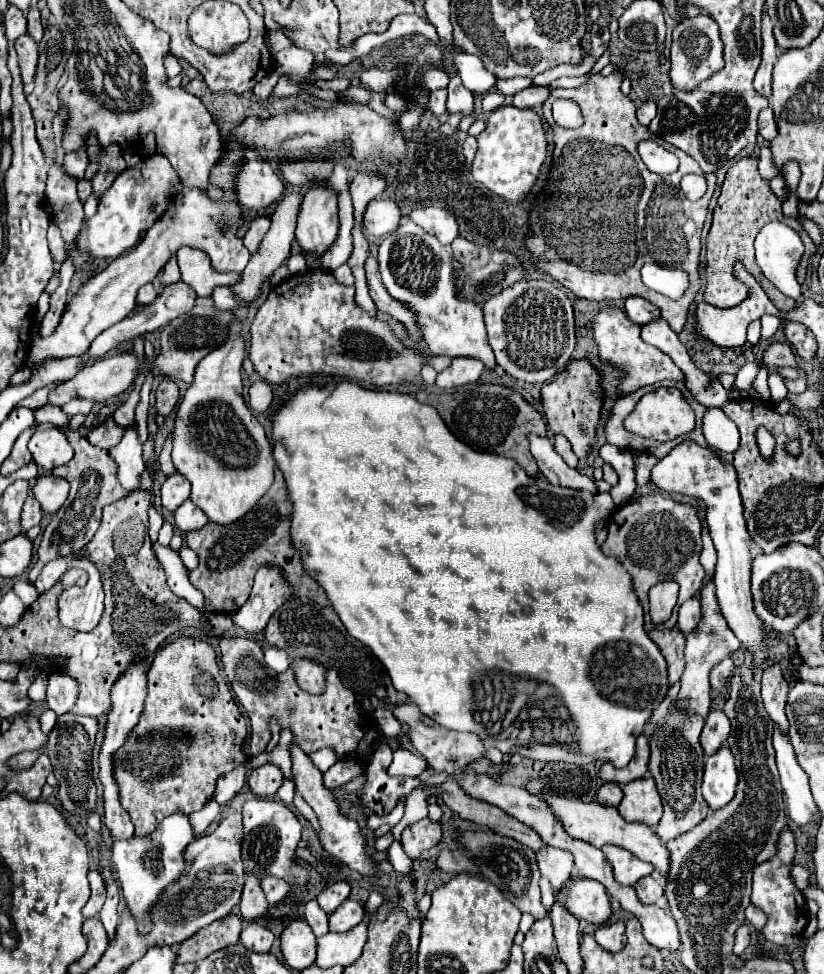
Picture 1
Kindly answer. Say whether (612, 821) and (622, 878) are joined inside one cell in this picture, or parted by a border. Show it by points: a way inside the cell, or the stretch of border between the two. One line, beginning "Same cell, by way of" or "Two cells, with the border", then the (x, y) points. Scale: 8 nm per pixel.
Two cells, with the border (601, 849), (607, 844), (625, 848), (625, 850), (636, 854), (637, 858), (650, 862), (654, 866), (655, 874)

